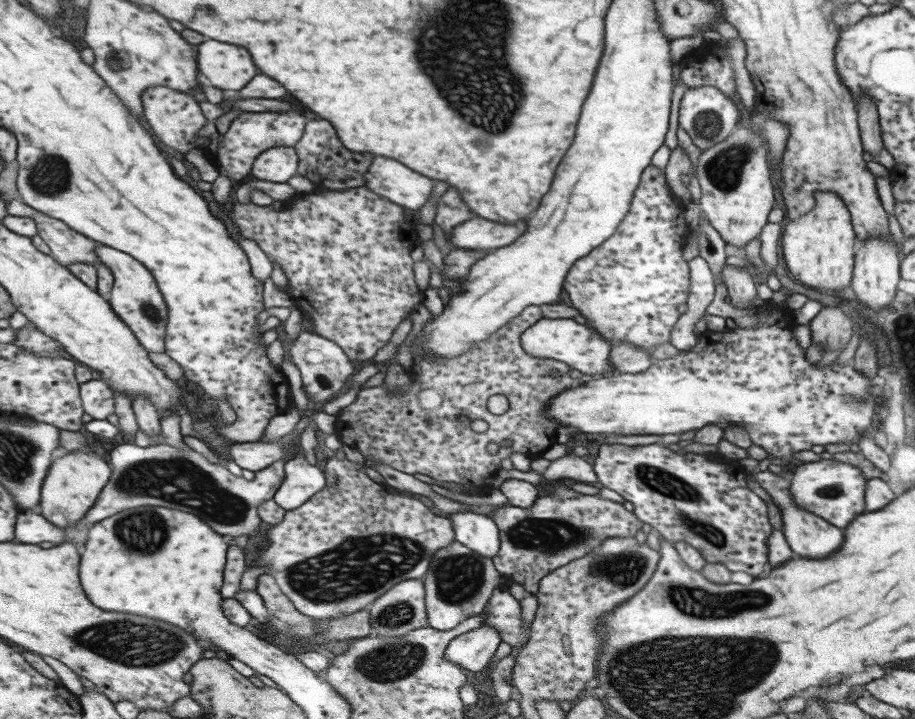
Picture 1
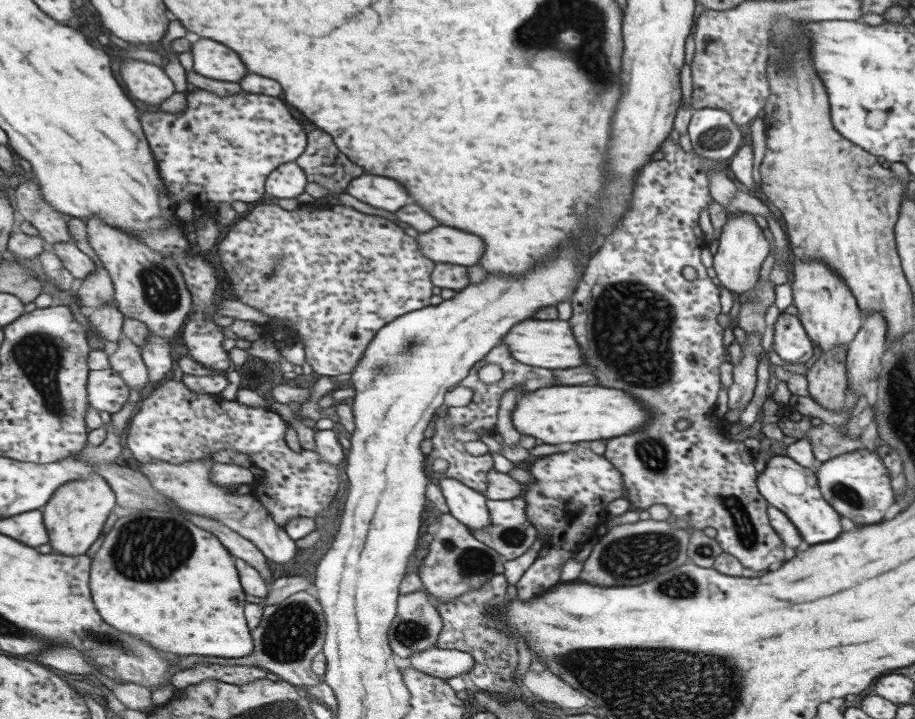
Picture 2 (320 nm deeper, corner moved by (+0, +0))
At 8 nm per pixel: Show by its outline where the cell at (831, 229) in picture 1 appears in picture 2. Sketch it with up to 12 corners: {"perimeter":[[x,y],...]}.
{"perimeter":[[796,260],[792,304],[822,352],[847,346],[863,316],[842,278]]}

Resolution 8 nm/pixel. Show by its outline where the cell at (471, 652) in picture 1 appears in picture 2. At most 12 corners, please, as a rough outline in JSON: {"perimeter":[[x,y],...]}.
{"perimeter":[[433,646],[410,666],[435,678],[465,674],[468,653]]}

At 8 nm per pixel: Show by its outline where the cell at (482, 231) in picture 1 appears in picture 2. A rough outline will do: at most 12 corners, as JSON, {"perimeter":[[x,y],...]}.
{"perimeter":[[437,226],[417,234],[425,258],[477,264],[481,238]]}

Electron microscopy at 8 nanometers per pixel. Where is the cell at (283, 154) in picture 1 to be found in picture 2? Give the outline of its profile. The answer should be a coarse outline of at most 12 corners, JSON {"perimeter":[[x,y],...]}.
{"perimeter":[[297,162],[270,174],[266,190],[279,198],[306,192],[308,174]]}

